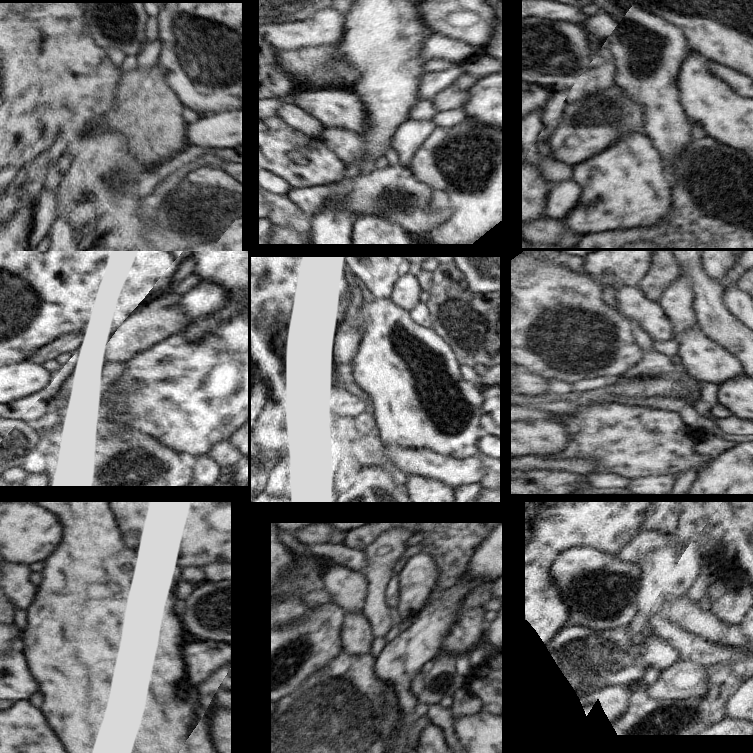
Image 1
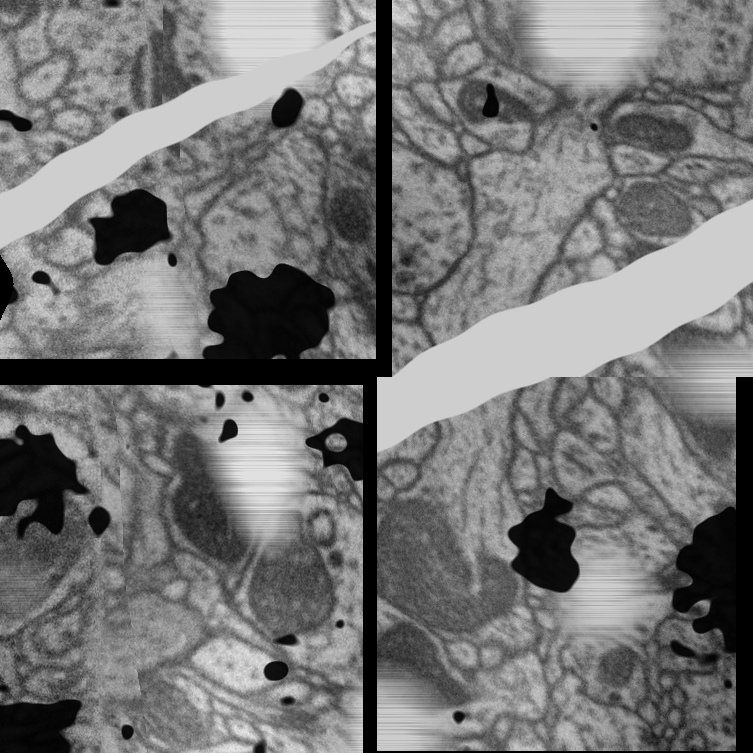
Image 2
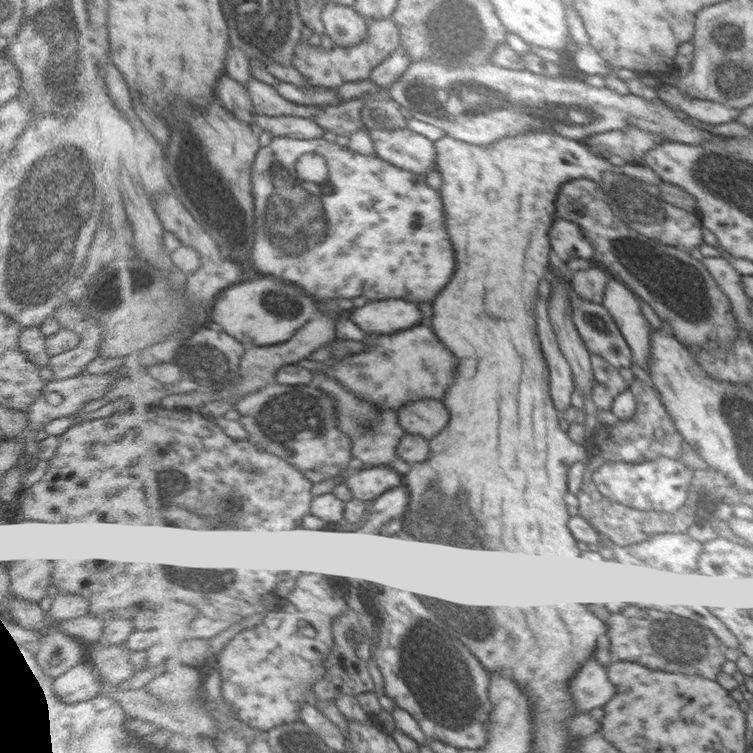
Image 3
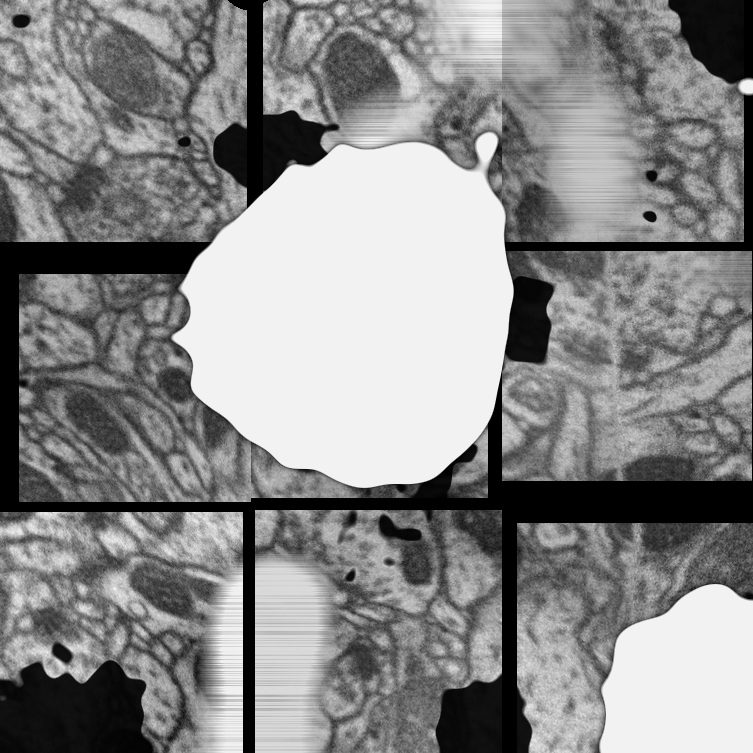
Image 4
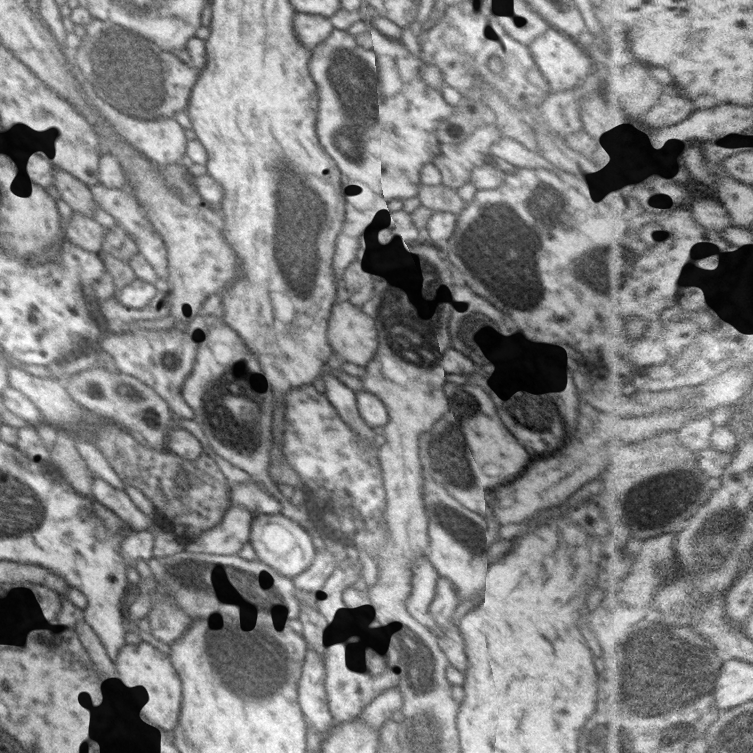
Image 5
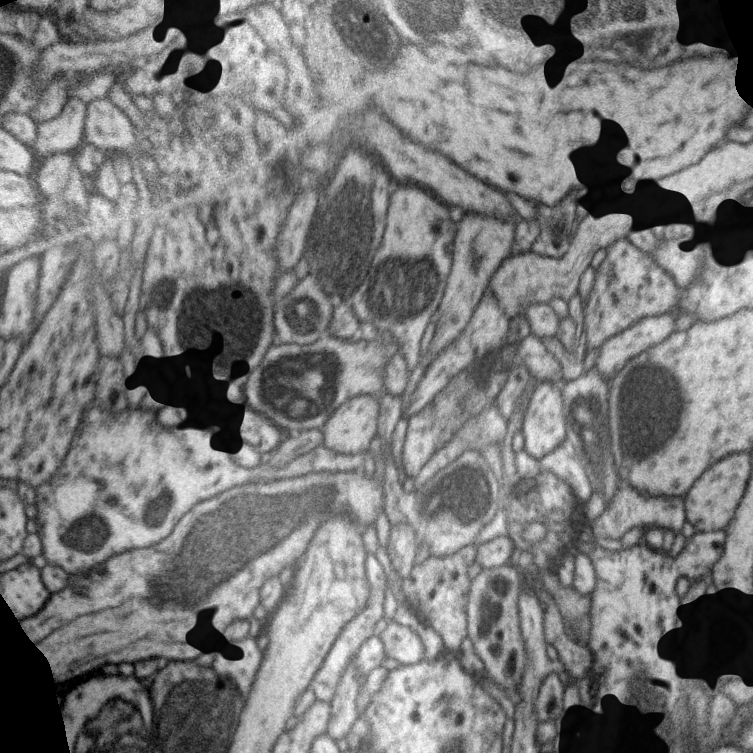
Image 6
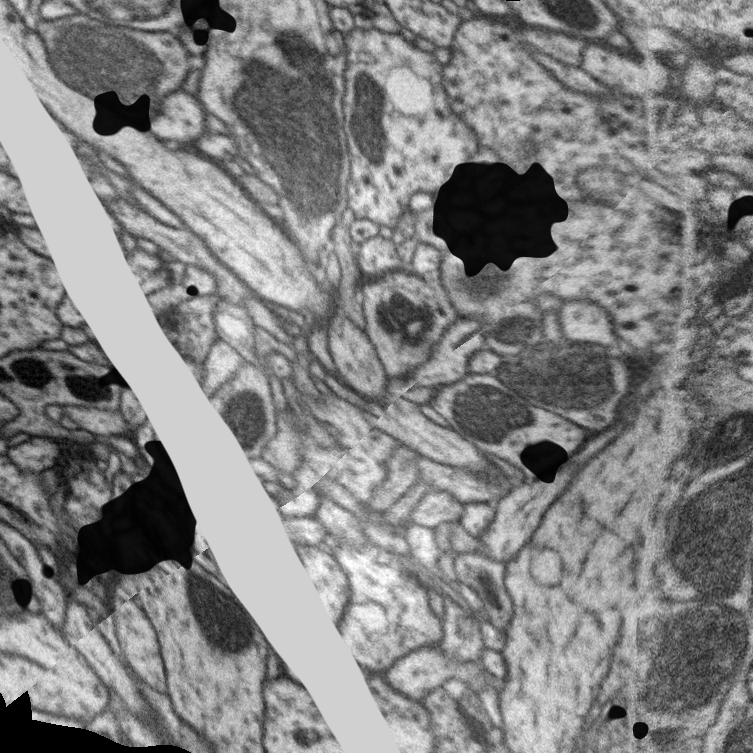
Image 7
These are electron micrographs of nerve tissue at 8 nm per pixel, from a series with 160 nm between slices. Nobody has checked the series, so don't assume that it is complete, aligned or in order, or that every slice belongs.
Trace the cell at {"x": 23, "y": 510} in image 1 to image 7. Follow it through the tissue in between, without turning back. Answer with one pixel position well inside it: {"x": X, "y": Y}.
{"x": 139, "y": 641}

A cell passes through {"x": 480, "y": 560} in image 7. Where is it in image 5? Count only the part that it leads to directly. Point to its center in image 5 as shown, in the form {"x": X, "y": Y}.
{"x": 424, "y": 578}

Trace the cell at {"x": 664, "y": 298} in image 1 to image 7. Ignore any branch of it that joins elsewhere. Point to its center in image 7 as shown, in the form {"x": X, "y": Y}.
{"x": 388, "y": 619}

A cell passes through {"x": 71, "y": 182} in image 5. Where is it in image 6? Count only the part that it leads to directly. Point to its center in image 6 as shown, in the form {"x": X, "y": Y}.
{"x": 344, "y": 710}

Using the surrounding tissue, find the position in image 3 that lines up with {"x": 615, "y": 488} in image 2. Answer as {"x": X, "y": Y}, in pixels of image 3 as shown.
{"x": 631, "y": 401}

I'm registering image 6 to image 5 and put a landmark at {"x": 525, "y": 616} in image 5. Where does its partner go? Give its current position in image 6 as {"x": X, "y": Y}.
{"x": 544, "y": 135}

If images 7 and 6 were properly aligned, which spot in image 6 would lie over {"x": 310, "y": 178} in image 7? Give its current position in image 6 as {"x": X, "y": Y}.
{"x": 231, "y": 536}

